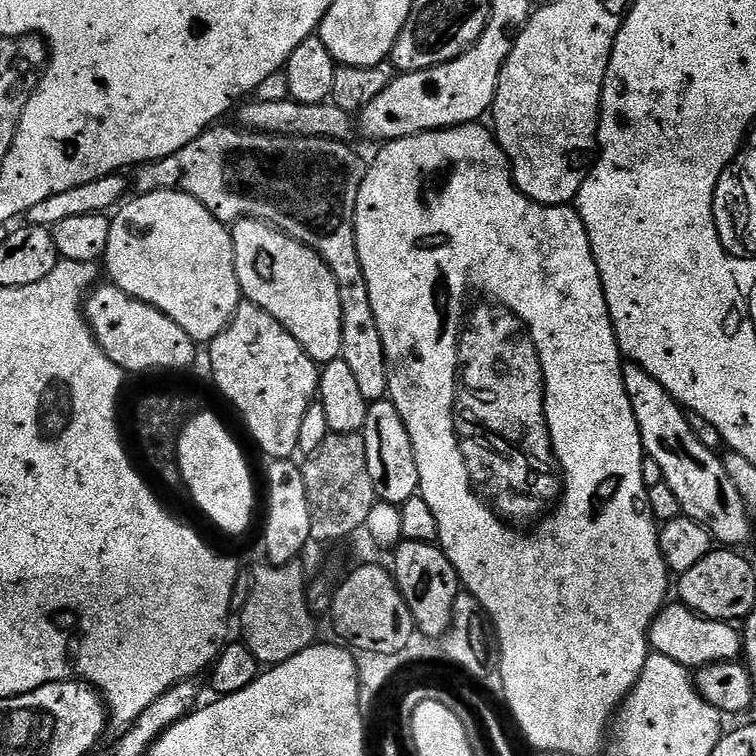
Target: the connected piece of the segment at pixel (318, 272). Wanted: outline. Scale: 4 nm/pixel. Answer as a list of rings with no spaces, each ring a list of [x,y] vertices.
[[[237,220],[230,228],[236,255],[236,273],[243,299],[270,314],[306,350],[317,365],[340,359],[342,346],[342,298],[338,298],[338,282],[326,262],[303,240],[296,240],[262,220]]]

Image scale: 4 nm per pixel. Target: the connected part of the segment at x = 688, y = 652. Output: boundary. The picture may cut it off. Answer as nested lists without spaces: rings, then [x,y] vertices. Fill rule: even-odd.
[[[679,602],[672,603],[665,605],[651,624],[649,647],[653,651],[673,658],[689,670],[717,664],[720,661],[736,660],[741,655],[742,636],[737,629],[733,629],[735,627],[731,623],[706,619]]]

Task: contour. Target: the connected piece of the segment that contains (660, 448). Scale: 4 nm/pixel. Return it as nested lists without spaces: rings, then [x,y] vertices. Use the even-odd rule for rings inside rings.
[[[627,363],[624,367],[623,384],[627,397],[630,398],[631,409],[639,413],[640,431],[643,436],[644,450],[662,466],[664,483],[678,494],[683,515],[698,522],[712,535],[713,541],[724,546],[740,546],[752,536],[754,522],[748,516],[742,498],[738,498],[738,490],[734,490],[734,482],[726,475],[721,457],[710,449],[704,448],[688,425],[688,417],[667,392],[661,390],[660,384],[653,376],[646,375],[636,364]],[[657,392],[656,400],[648,396]]]

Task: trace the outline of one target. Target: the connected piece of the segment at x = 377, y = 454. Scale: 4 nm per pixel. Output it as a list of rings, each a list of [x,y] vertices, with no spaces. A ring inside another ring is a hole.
[[[385,398],[369,403],[362,435],[366,442],[366,466],[370,466],[370,478],[374,481],[377,497],[385,504],[399,506],[417,495],[420,479],[418,462],[414,462],[414,446],[410,446],[406,422],[402,422],[402,414],[398,414],[391,400]]]

